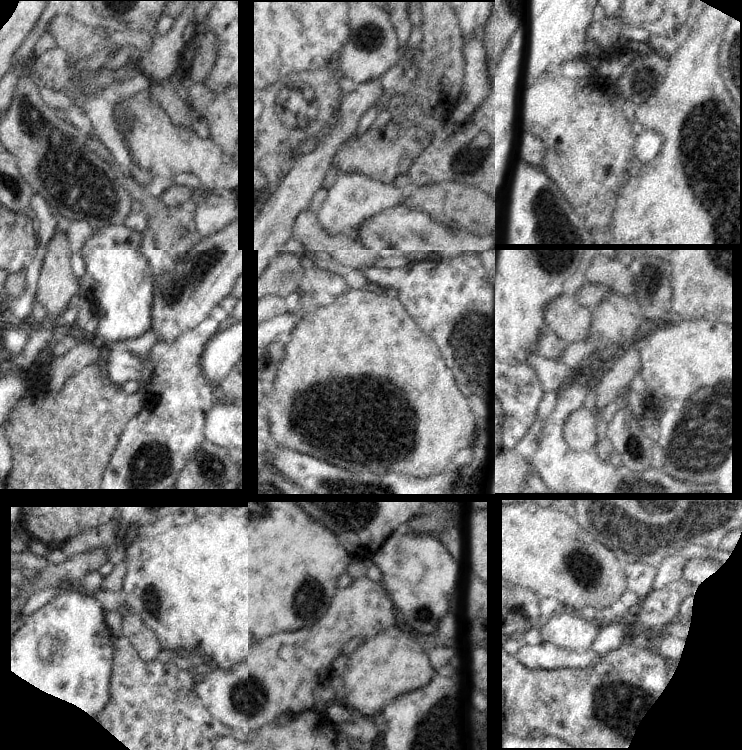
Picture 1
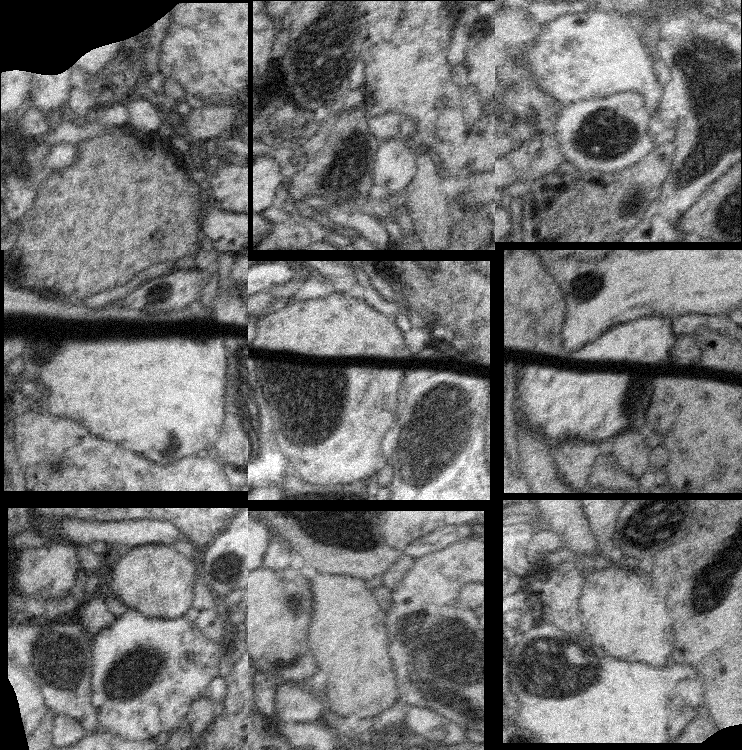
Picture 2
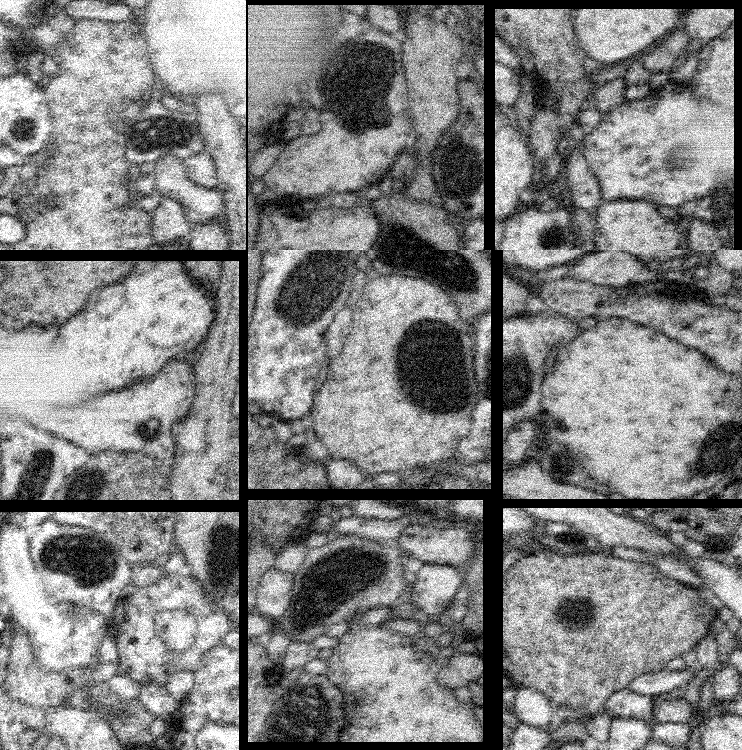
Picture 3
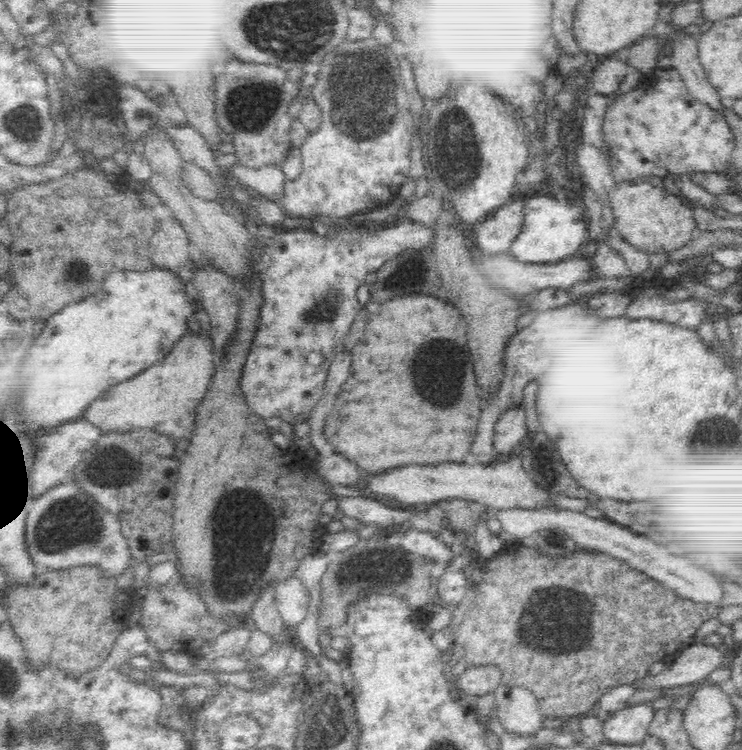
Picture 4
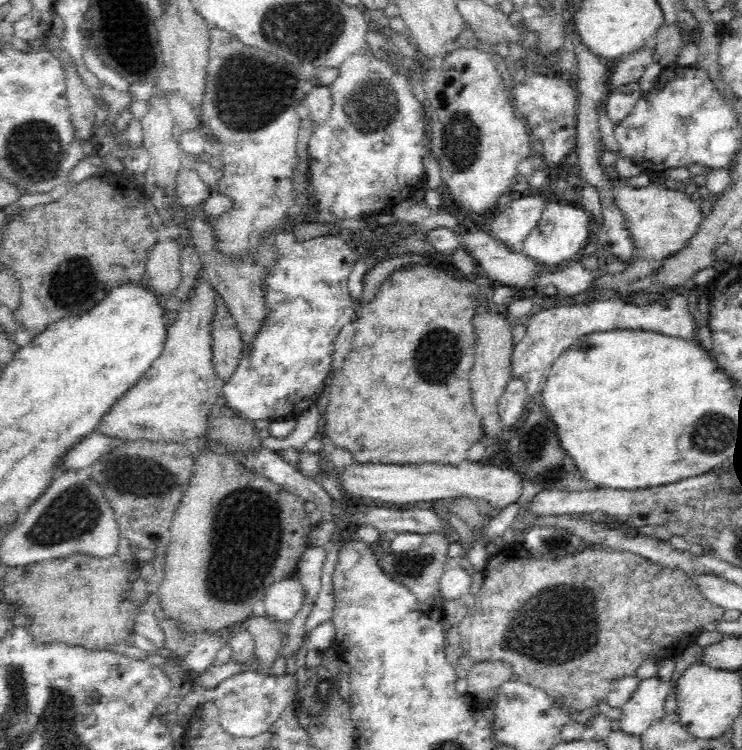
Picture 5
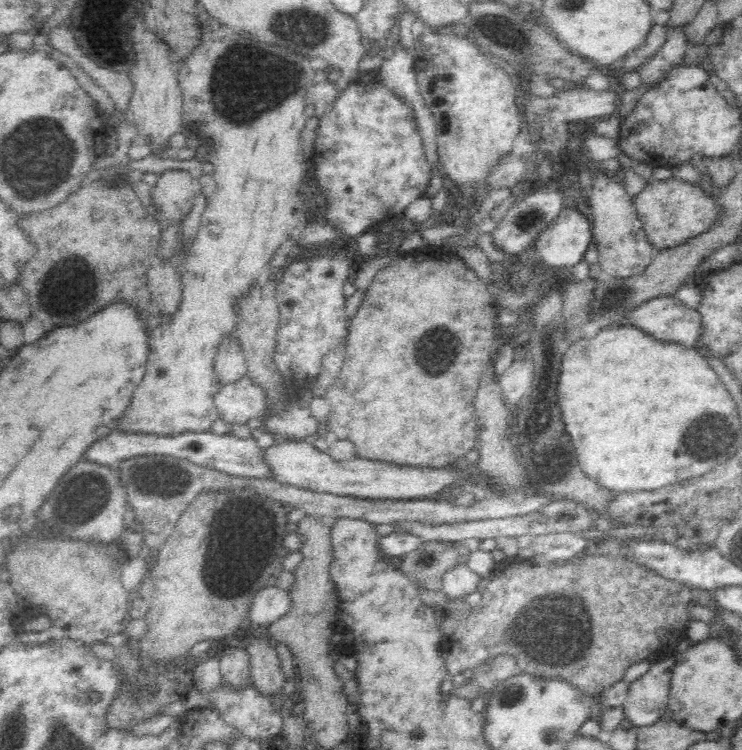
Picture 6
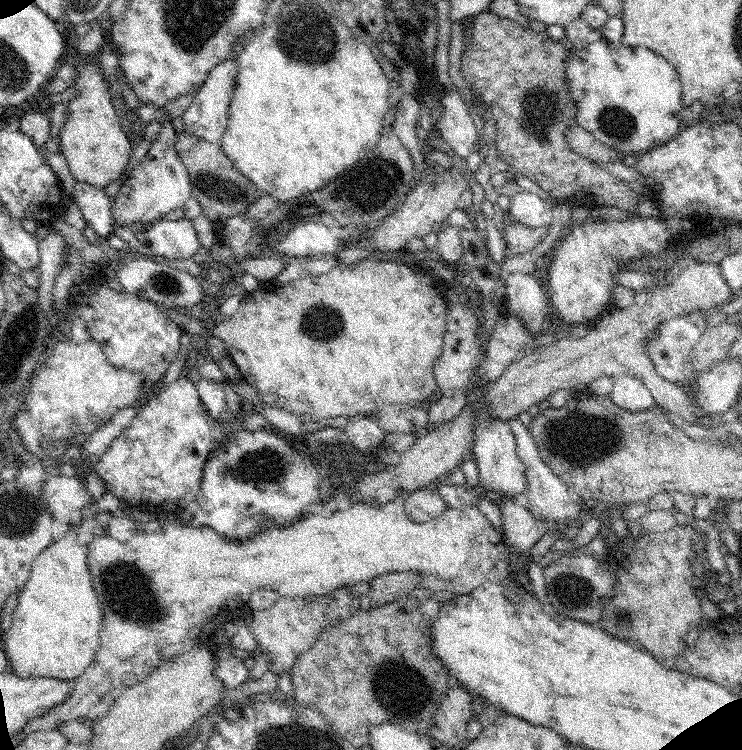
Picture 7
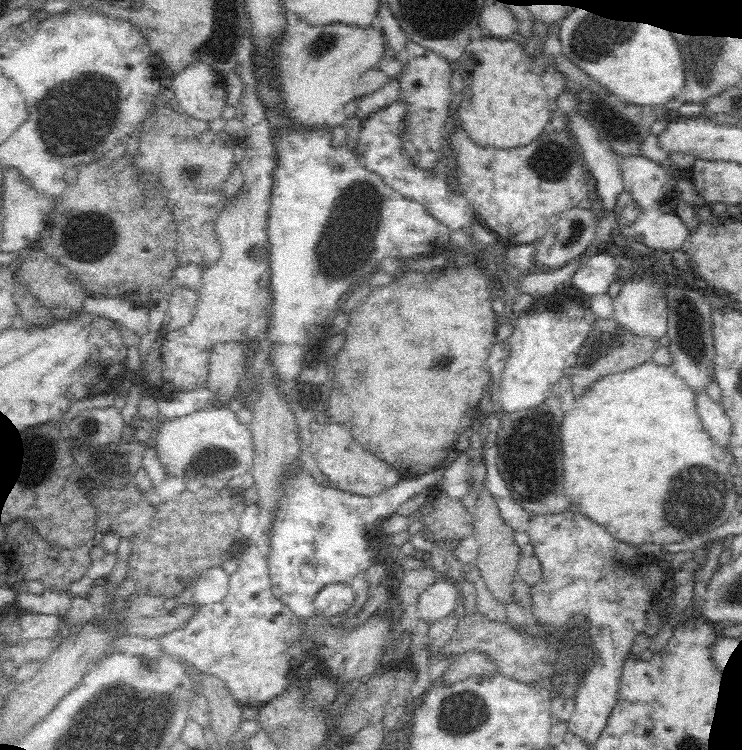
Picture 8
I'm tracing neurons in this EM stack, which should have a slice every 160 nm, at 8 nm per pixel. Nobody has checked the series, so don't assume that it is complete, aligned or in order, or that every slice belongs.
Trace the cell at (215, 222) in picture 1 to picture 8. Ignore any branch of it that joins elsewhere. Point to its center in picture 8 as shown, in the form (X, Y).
(211, 586)

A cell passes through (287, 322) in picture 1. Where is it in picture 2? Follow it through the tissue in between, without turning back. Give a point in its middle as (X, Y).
(263, 275)

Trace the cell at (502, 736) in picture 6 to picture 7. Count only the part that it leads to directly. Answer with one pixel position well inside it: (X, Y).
(630, 98)

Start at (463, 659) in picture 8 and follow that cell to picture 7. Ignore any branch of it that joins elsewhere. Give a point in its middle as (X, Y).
(581, 139)

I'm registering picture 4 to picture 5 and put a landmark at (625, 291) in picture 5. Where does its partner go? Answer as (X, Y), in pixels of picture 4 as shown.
(634, 284)

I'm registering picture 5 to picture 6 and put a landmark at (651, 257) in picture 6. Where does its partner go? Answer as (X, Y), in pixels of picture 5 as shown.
(651, 257)

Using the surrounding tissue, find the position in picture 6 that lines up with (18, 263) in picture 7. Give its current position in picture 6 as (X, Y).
(607, 90)

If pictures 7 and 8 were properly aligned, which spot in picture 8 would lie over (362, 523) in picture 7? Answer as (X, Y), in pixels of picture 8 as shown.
(249, 290)

